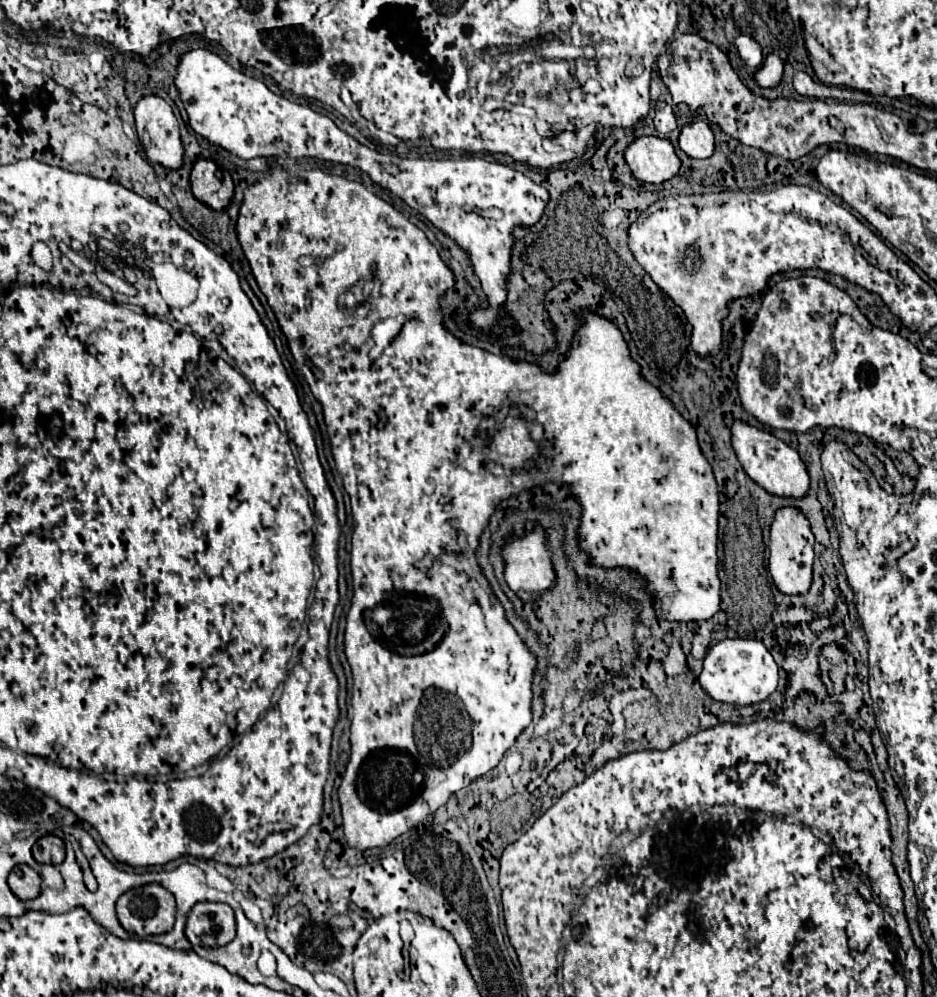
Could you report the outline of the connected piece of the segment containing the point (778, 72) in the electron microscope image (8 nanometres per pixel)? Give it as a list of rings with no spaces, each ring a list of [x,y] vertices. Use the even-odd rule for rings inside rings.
[[[766,53],[762,65],[754,71],[754,79],[762,89],[774,89],[782,81],[784,63],[776,53]]]

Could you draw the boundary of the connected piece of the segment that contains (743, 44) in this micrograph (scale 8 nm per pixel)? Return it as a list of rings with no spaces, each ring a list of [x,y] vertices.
[[[740,35],[736,39],[736,45],[738,45],[738,53],[744,59],[744,63],[756,69],[760,65],[760,45],[750,35]]]

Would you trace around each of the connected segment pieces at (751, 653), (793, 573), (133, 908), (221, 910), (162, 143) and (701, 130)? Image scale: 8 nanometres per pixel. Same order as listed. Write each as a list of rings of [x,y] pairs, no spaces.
[[[724,639],[708,649],[698,683],[714,701],[728,705],[754,705],[766,701],[770,693],[776,691],[778,667],[760,641]]]
[[[780,507],[774,515],[768,541],[768,571],[782,593],[800,595],[806,593],[812,583],[814,563],[814,535],[804,513],[796,507]]]
[[[158,883],[134,887],[116,901],[120,925],[138,937],[168,933],[174,927],[174,895]]]
[[[202,901],[192,907],[186,921],[186,937],[192,945],[226,945],[236,937],[234,911],[226,903]]]
[[[146,95],[136,103],[134,117],[138,133],[142,135],[146,129],[150,135],[148,159],[168,169],[178,169],[182,165],[182,141],[172,107],[158,95]]]
[[[692,121],[690,125],[684,125],[680,129],[680,149],[694,157],[694,159],[706,159],[714,153],[714,135],[704,121]]]

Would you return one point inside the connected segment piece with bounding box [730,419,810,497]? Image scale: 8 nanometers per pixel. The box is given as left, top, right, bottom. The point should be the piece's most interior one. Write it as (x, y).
(766, 459)

